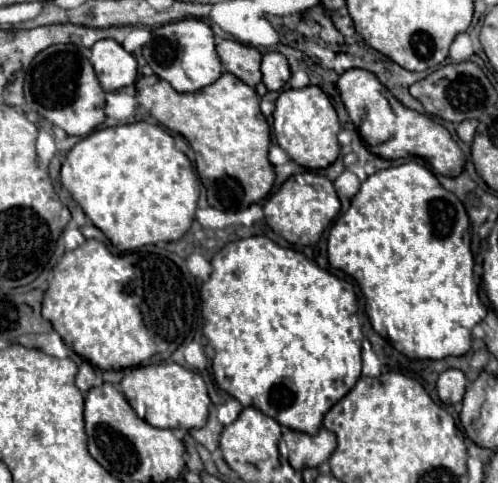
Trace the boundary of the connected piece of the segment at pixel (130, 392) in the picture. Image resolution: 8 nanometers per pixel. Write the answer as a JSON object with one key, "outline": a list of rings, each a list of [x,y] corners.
{"outline":[[[177,363],[153,365],[153,367],[131,367],[123,371],[121,391],[127,397],[129,405],[153,427],[165,429],[199,429],[207,423],[209,417],[209,395],[203,377],[187,367]]]}

